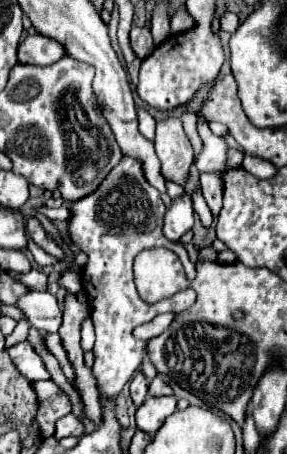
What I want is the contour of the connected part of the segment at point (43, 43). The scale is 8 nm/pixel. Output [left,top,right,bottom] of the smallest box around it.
[18,35,66,65]

